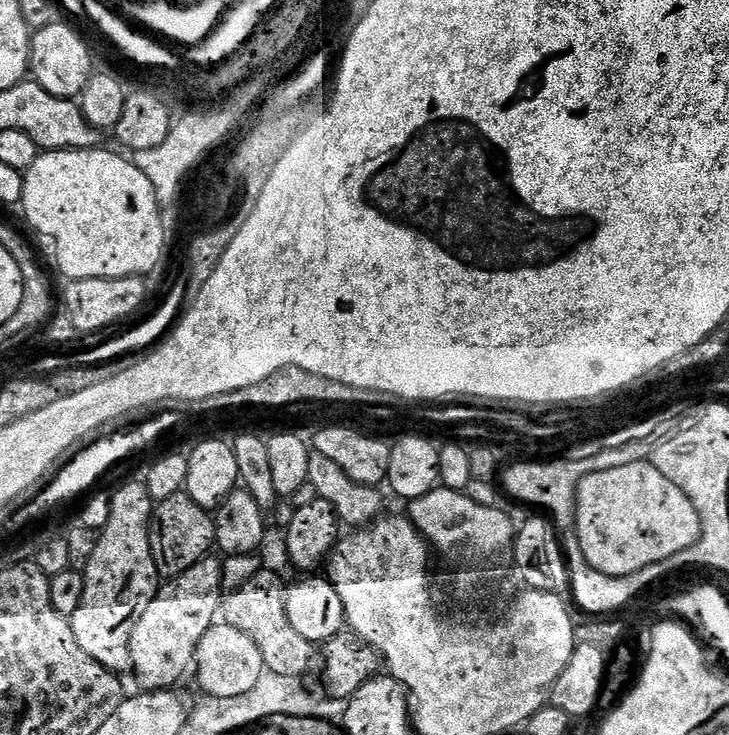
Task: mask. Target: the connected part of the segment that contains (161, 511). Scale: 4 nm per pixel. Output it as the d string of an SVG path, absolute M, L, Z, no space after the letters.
M183 491L155 505L150 535L157 573L161 577L171 578L190 570L213 551L216 543L216 522L209 509L198 506L198 502L194 502L187 491Z

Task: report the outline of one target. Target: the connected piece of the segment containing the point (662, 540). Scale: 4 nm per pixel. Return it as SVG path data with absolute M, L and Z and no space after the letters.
M649 461L591 472L576 488L576 537L586 562L607 576L647 572L651 564L663 566L666 558L674 558L699 542L701 531L690 498L670 478L658 474Z

